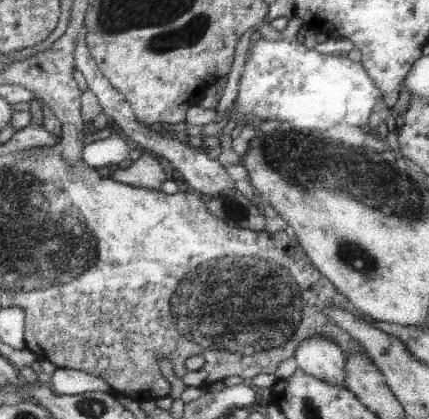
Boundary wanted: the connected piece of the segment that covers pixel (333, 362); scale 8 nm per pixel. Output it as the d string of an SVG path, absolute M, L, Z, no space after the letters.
M313 336L299 343L295 362L300 371L318 377L328 385L344 386L346 356L330 336Z

